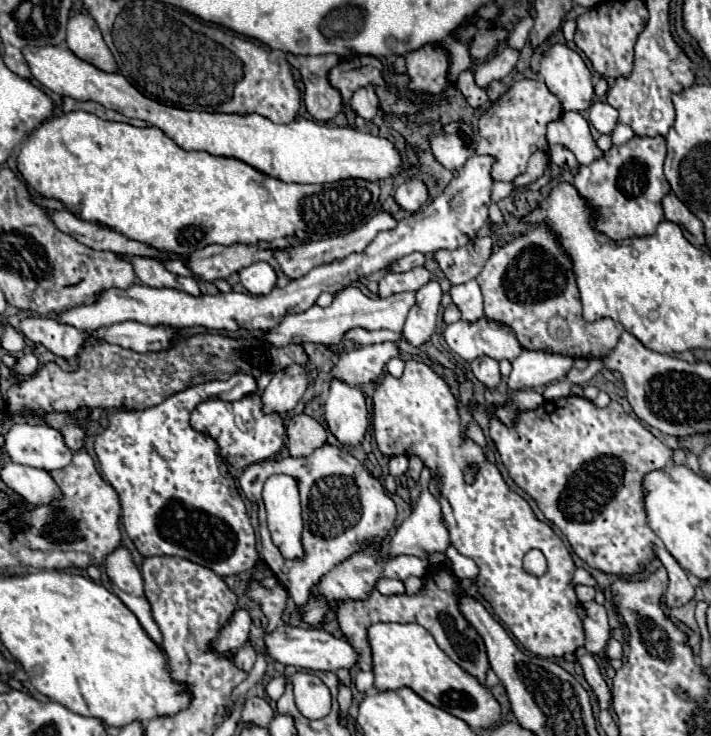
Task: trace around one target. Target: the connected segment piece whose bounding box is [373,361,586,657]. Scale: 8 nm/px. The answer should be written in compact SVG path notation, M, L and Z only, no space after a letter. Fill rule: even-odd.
M407 361L401 379L395 379L387 373L383 381L375 387L373 407L375 407L373 429L379 451L387 457L395 457L399 453L409 457L417 455L425 463L425 467L435 473L437 481L441 481L439 503L443 509L443 519L451 533L451 543L461 555L471 557L479 565L477 585L483 599L493 607L495 615L511 629L511 633L519 639L519 643L539 657L563 657L583 647L585 645L583 620L586 612L577 601L575 587L571 585L577 567L573 563L569 549L563 545L563 541L555 535L555 531L547 523L539 521L533 515L529 503L507 487L499 469L491 461L487 461L483 449L475 441L463 437L459 413L457 413L457 399L449 391L447 383L425 363ZM467 467L475 467L473 483L465 483ZM531 549L543 551L547 559L547 573L543 573L541 577L529 575L523 569L523 557Z

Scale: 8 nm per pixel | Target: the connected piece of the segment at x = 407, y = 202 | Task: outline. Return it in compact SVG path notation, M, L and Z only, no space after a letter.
M411 177L405 183L401 183L395 191L395 201L401 205L401 209L405 211L419 211L429 199L429 191L427 185L421 177Z

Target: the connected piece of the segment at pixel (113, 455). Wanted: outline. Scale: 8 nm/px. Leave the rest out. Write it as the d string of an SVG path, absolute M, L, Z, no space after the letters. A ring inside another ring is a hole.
M237 373L227 381L211 381L189 387L181 393L167 397L161 405L155 405L151 409L115 413L109 417L109 427L95 439L95 453L105 479L119 495L125 531L143 557L179 555L193 563L209 567L221 577L239 575L257 563L259 553L255 547L257 545L255 531L251 527L245 503L235 487L235 481L219 455L219 447L211 437L201 435L190 425L191 411L201 401L207 401L211 397L237 401L251 393L257 393L255 377Z

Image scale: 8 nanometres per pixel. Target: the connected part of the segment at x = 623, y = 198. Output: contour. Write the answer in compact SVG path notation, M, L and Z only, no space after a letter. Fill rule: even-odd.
M635 135L625 145L613 145L603 159L579 167L573 185L591 209L591 225L595 231L605 233L613 241L653 235L657 225L665 219L661 199L671 191L669 181L663 175L665 151L667 145L663 137Z

